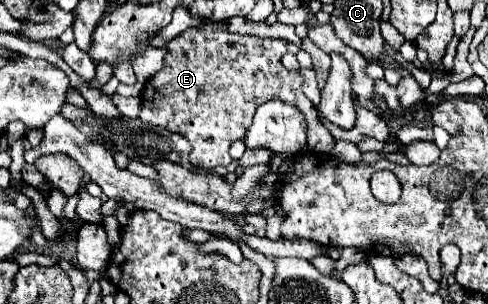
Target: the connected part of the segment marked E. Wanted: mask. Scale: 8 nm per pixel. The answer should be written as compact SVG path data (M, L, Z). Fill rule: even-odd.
M200 20L202 29L190 29L168 43L164 67L144 85L138 119L146 125L160 125L182 135L192 147L192 165L214 169L232 163L228 149L234 141L244 139L258 105L282 99L290 105L298 105L298 109L308 115L310 151L330 154L334 149L334 137L316 119L312 101L302 93L304 77L300 71L288 71L280 61L286 53L286 41L228 33L226 23Z

